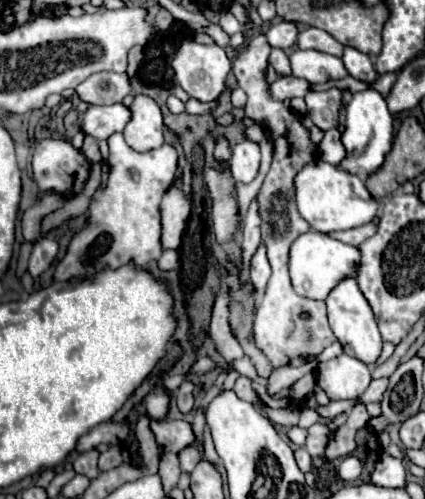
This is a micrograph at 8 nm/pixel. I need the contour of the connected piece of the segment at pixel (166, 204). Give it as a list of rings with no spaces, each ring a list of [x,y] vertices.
[[[172,186],[162,198],[162,246],[178,248],[186,220],[192,210],[192,198],[180,188]]]

